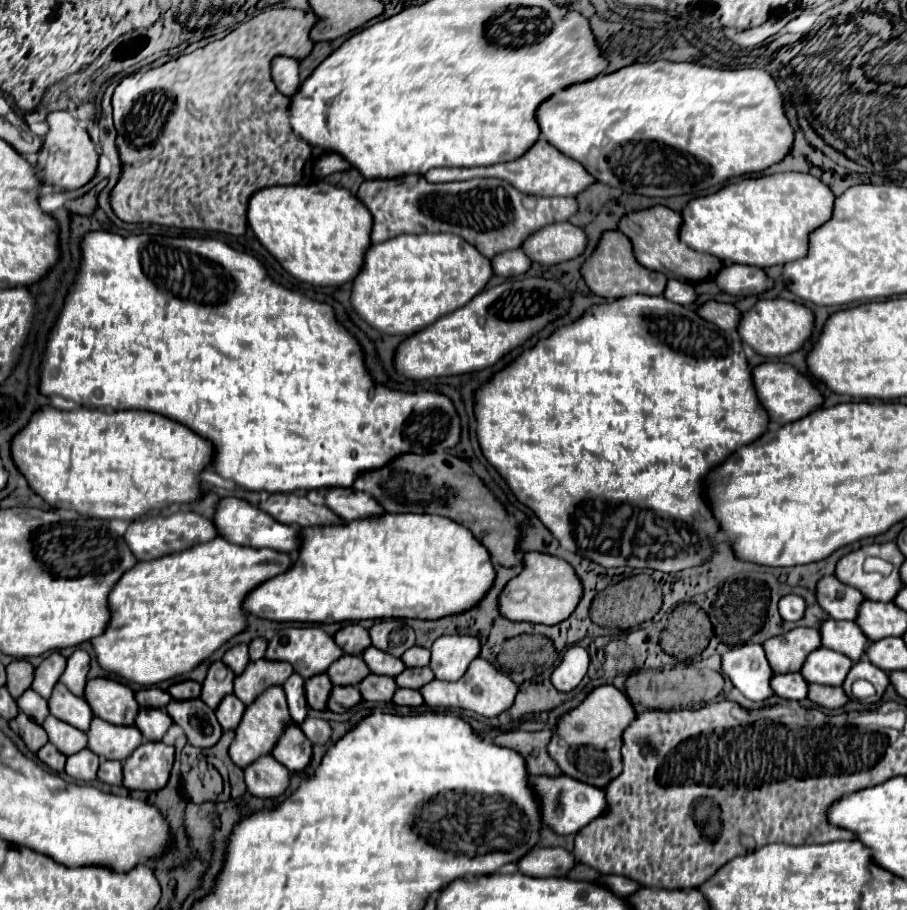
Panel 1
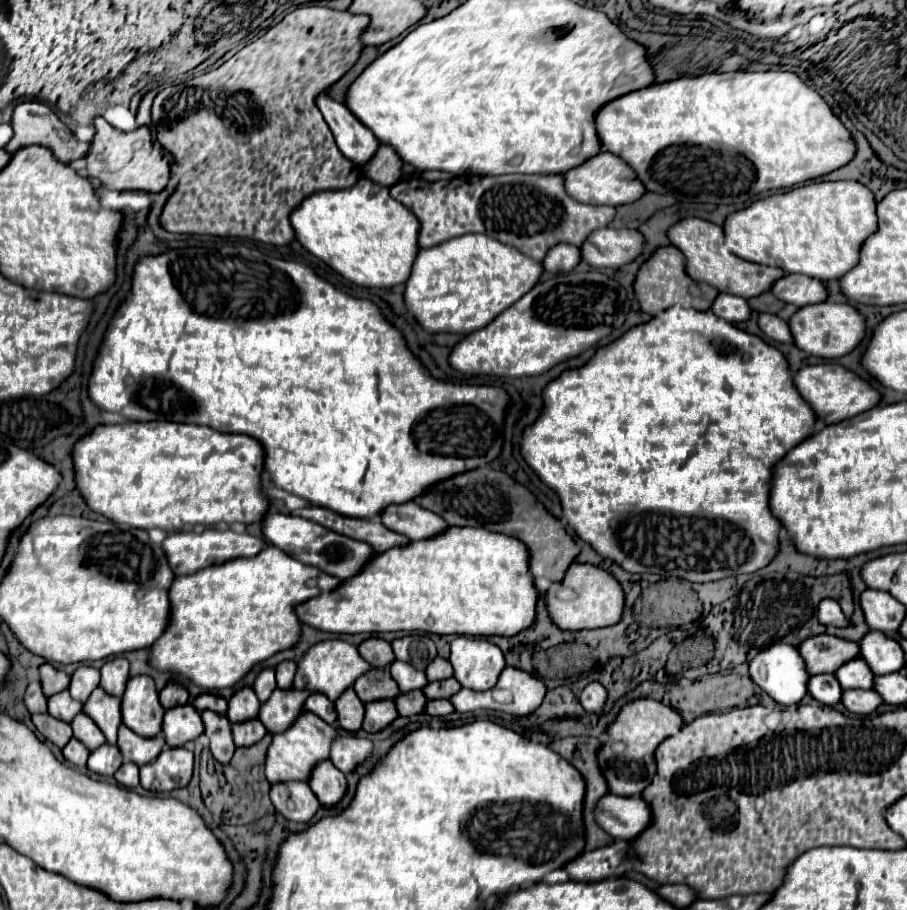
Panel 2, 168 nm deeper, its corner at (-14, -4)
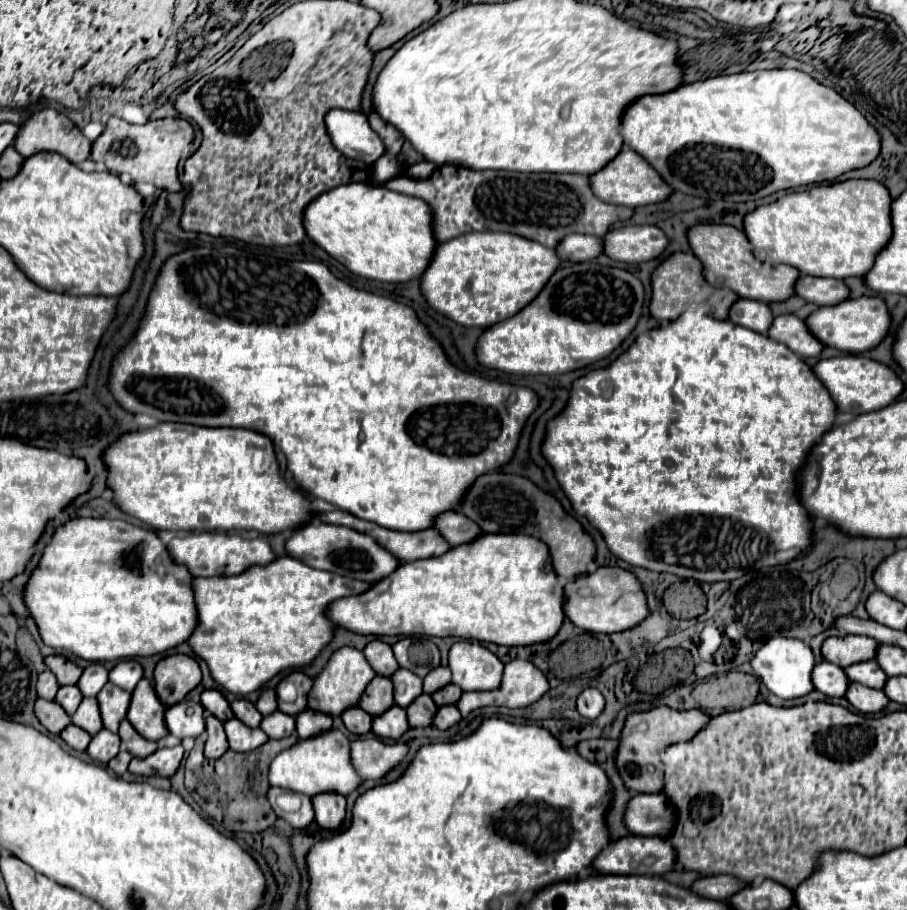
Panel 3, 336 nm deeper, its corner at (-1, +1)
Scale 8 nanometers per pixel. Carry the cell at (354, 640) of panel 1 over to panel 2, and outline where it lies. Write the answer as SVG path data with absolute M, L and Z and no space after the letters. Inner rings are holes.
M378 637L364 641L358 647L358 651L372 667L390 667L390 663L394 663L394 659L396 659L392 645L384 639L378 639Z

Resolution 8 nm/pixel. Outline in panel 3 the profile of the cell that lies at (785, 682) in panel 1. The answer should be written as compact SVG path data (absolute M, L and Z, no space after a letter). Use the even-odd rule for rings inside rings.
M821 662L813 668L813 686L815 686L815 690L823 692L825 696L831 696L831 698L845 696L847 684L849 684L849 680L845 678L843 668L833 666L831 662Z

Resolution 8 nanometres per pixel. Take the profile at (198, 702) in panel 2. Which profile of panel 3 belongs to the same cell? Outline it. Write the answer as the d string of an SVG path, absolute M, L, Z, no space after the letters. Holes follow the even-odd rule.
M205 690L205 692L201 694L201 704L203 704L203 708L205 708L207 712L211 712L215 718L219 718L219 720L223 720L223 722L233 716L233 712L229 710L229 702L227 702L225 696L223 696L221 692L217 692L217 690Z

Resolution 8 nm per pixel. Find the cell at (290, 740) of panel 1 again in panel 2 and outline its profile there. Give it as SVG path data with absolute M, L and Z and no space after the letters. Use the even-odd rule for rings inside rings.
M330 761L316 765L308 785L312 787L314 795L320 799L320 803L324 807L338 805L342 801L342 797L346 795L346 789L348 789L344 773L338 771Z

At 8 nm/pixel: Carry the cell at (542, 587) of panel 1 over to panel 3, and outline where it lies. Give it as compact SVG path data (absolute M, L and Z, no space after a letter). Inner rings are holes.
M601 566L595 572L577 576L573 582L565 586L565 618L569 618L575 626L587 632L621 632L633 628L647 616L645 592L637 578L621 568Z

